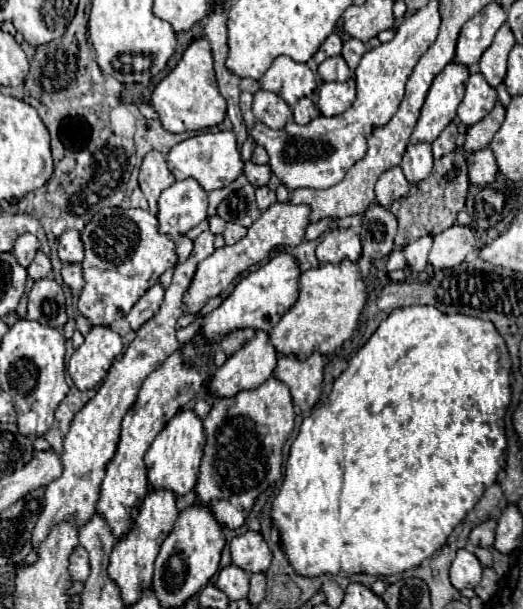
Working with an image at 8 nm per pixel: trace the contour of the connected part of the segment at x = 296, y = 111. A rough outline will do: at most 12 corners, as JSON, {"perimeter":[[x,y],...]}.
{"perimeter":[[303,97],[293,105],[297,125],[319,117],[313,99]]}

